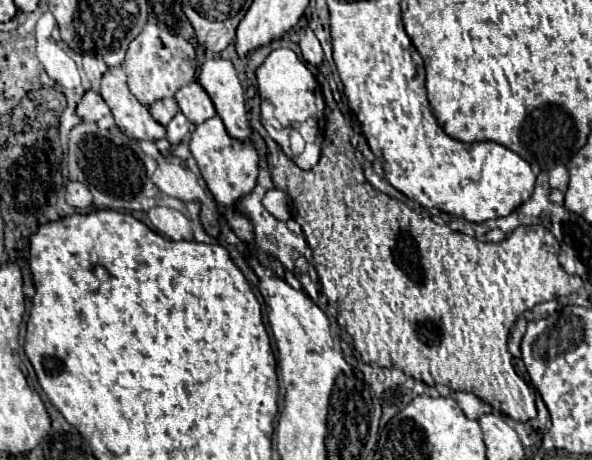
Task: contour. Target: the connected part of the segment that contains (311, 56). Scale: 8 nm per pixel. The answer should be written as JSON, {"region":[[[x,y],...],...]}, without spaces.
{"region":[[[304,28],[304,32],[300,32],[300,48],[302,48],[302,56],[308,64],[312,66],[320,66],[324,60],[324,52],[322,46],[318,42],[318,38],[314,36],[312,28]]]}

